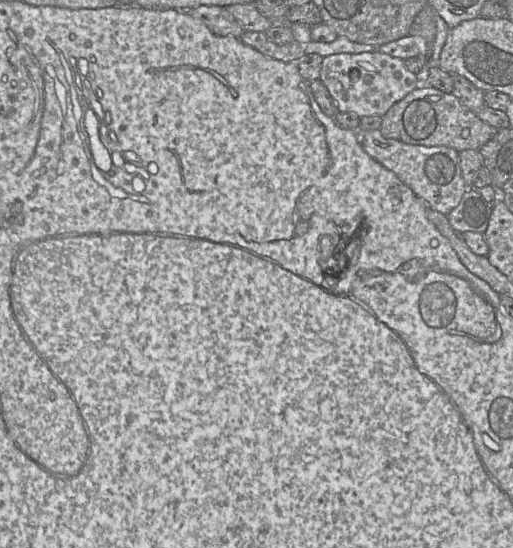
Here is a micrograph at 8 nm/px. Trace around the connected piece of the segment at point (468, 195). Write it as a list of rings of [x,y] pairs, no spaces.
[[[468,188],[460,203],[449,214],[448,221],[458,233],[484,234],[492,212],[492,205],[485,201],[478,190]]]

